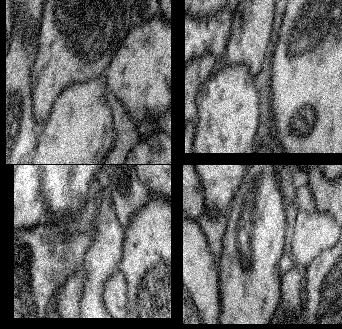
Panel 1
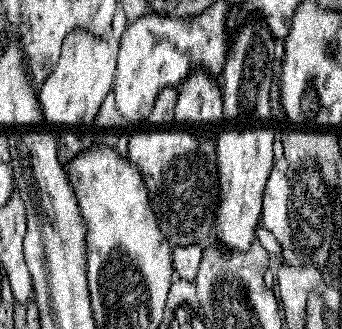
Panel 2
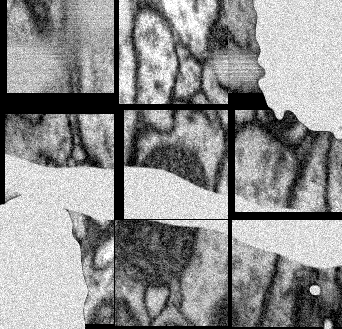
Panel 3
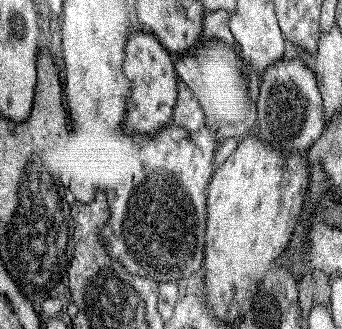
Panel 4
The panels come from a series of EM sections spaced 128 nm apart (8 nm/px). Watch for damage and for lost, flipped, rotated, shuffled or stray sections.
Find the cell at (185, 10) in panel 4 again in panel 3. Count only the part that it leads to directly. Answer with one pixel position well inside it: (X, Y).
(187, 2)

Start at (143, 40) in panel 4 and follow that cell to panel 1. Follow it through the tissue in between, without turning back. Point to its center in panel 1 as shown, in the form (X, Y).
(222, 143)

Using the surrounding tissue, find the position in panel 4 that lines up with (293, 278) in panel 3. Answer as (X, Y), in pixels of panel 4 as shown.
(292, 252)

